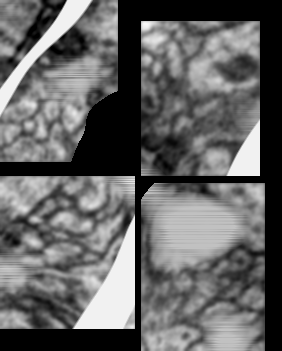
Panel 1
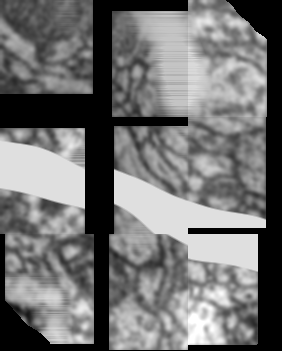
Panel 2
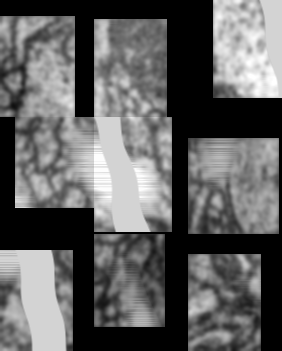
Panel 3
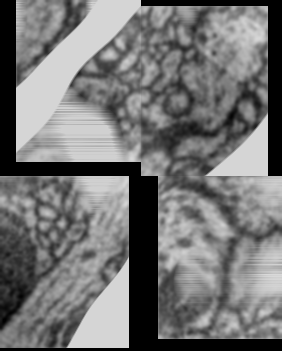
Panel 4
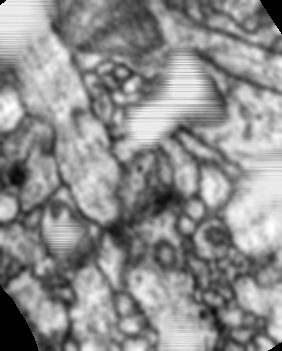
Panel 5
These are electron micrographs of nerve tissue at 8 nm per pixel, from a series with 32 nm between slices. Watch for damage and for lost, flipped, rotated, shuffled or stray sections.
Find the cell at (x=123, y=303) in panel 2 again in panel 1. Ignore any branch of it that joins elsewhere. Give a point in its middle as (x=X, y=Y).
(x=110, y=30)

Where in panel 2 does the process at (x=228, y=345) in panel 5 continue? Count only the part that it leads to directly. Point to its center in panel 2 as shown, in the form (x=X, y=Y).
(x=245, y=333)

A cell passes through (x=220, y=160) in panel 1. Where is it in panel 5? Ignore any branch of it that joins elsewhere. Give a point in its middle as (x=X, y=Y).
(x=1, y=112)

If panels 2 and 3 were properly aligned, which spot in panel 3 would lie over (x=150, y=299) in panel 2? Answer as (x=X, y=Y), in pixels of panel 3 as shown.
(x=23, y=32)

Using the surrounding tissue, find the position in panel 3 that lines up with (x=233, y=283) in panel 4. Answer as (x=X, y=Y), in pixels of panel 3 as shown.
(x=153, y=278)

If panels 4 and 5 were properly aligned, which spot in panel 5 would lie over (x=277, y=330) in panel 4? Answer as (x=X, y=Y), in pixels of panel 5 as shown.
(x=137, y=170)

